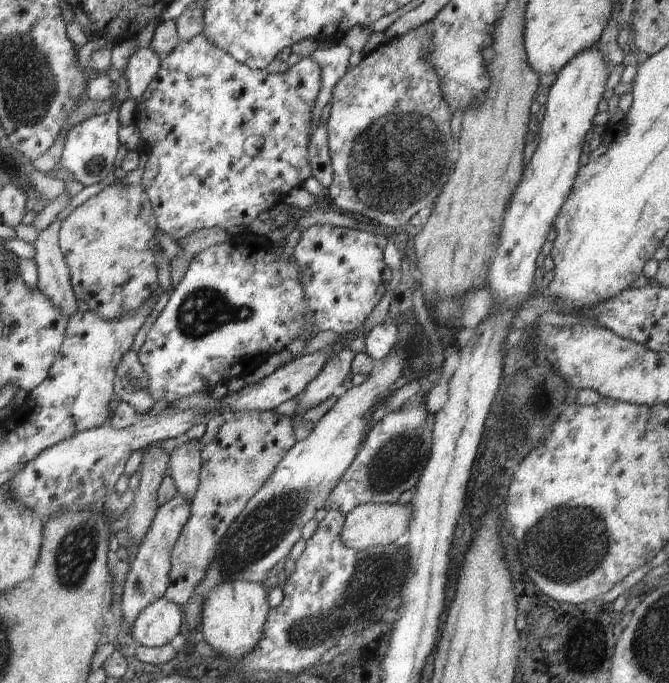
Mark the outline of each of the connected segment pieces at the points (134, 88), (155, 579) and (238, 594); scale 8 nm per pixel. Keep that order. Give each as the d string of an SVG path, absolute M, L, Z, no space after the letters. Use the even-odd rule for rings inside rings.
M152 47L141 48L129 59L127 68L121 72L128 83L129 96L138 100L156 76L161 58Z
M177 494L172 500L158 507L148 532L145 532L138 546L134 546L133 552L136 556L129 566L122 593L123 616L130 626L145 606L165 596L171 569L171 552L190 515L191 503Z
M228 579L208 591L201 604L203 638L219 655L234 664L248 654L261 639L268 611L268 594L264 584L248 579Z

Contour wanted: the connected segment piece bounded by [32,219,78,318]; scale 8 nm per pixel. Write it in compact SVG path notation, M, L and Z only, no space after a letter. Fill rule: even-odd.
M56 219L40 231L34 246L37 266L37 289L50 297L60 312L68 318L78 311L76 294L71 285L69 268L59 247L61 220Z

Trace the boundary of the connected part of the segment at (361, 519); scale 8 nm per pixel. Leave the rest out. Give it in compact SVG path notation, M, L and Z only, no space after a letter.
M366 503L353 508L346 516L341 530L341 541L349 549L365 551L392 544L408 532L412 520L410 503Z

